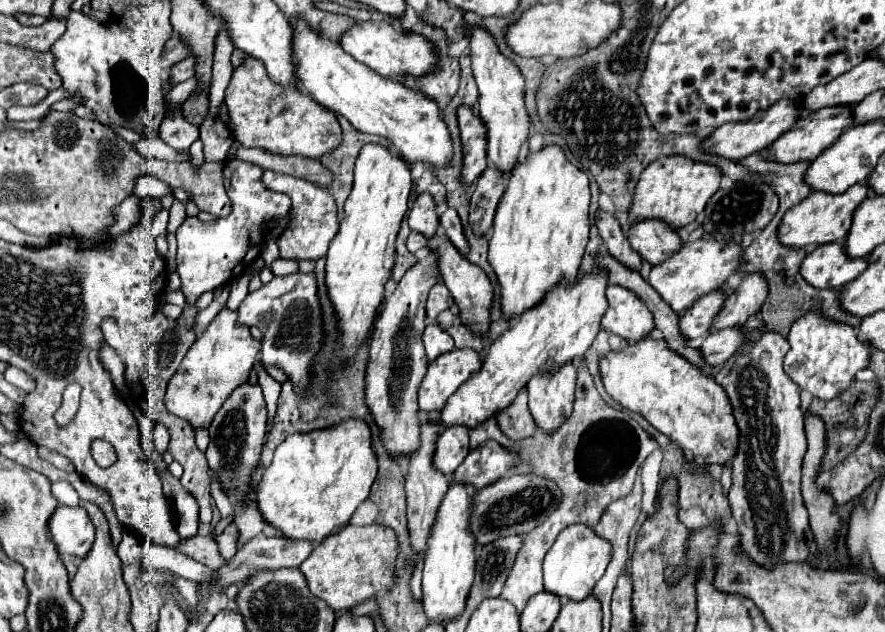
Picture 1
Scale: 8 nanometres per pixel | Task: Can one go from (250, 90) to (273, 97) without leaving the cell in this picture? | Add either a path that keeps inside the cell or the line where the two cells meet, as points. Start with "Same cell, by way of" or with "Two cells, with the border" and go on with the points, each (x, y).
Same cell, by way of (262, 90)

